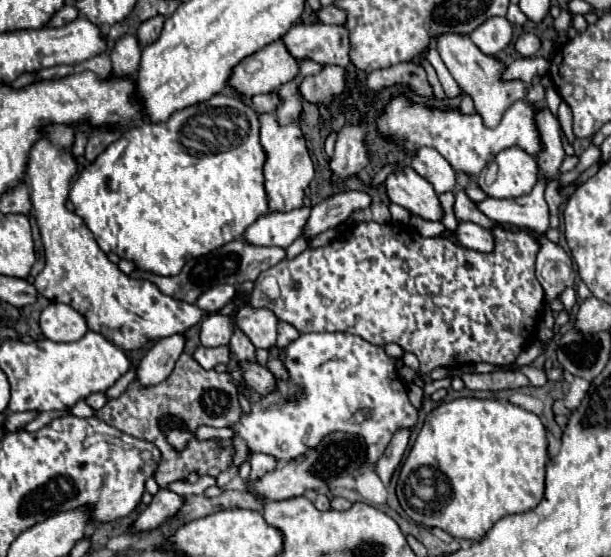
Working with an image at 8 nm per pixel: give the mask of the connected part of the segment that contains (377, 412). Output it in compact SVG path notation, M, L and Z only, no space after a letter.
M320 332L320 334L300 334L292 344L286 348L286 362L284 362L290 380L280 382L272 394L264 398L252 398L252 412L242 414L240 422L234 426L234 464L240 466L252 452L266 452L276 456L282 462L304 454L308 448L316 446L328 434L342 430L348 434L358 434L368 444L368 458L370 466L382 456L384 448L388 446L392 434L408 426L412 428L418 418L418 410L410 404L406 386L396 374L396 360L390 358L382 346L370 344L360 336L348 332Z

